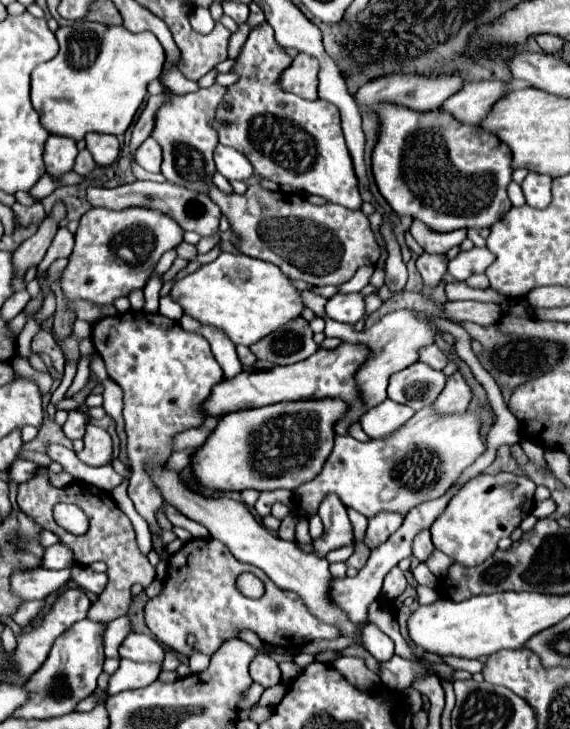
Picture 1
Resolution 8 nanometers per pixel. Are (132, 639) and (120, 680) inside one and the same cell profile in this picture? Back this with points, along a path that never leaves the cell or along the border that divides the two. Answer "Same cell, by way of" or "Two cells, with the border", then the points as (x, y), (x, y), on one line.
Two cells, with the border (121, 659), (133, 660), (134, 662), (139, 663), (157, 664), (159, 665), (159, 667), (162, 668)

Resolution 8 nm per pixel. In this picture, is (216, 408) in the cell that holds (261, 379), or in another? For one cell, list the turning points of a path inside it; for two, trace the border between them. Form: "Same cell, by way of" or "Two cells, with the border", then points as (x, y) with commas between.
Same cell, by way of (265, 397)

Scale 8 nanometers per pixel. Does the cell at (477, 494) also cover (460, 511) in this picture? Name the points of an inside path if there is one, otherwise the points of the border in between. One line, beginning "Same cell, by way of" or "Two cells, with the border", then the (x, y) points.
Same cell, by way of (472, 506)

